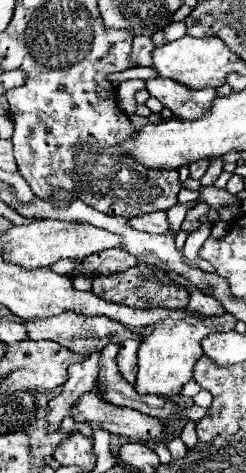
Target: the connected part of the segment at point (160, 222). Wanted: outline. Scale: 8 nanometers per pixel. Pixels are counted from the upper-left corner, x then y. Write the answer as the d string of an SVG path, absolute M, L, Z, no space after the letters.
M150 212L138 218L130 218L128 226L148 234L164 234L168 230L168 218L166 218L166 212Z

